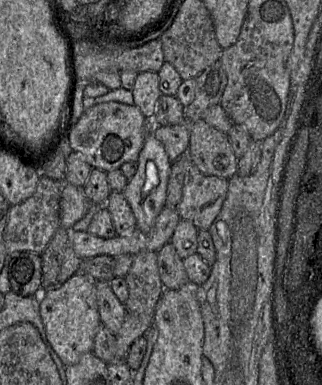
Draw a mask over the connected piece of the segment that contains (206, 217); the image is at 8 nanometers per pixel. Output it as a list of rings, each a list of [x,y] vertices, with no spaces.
[[[193,163],[184,177],[182,197],[176,211],[198,230],[208,230],[226,198],[228,179],[204,175]]]

